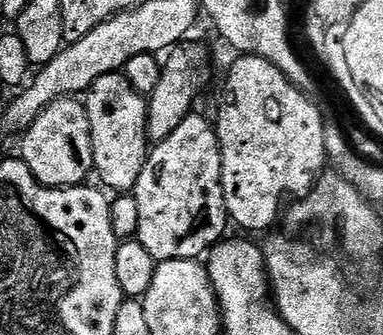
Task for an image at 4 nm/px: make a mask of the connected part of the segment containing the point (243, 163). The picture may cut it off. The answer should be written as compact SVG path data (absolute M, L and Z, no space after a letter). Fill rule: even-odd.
M241 55L229 67L229 76L225 79L225 96L221 99L221 112L215 118L215 126L221 146L221 184L225 214L245 231L265 231L276 219L278 222L285 195L304 197L326 170L327 120L309 98L283 72L275 69L271 61L258 55Z

